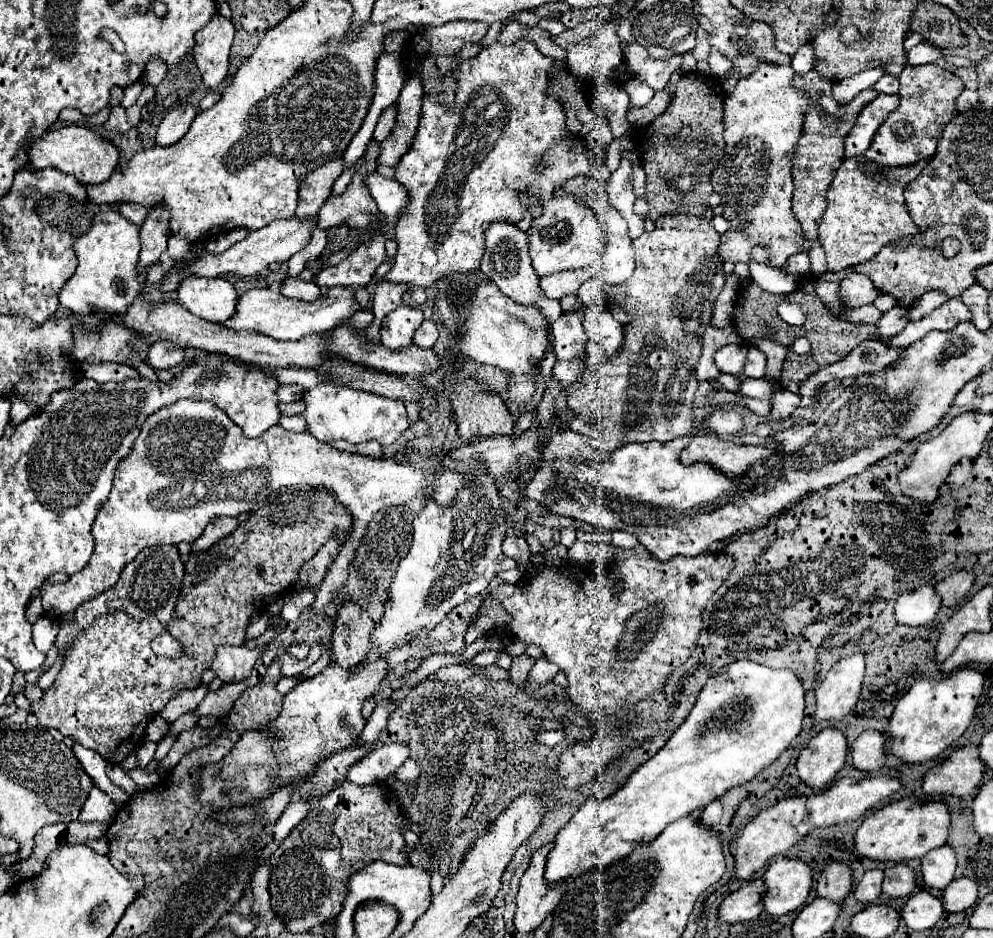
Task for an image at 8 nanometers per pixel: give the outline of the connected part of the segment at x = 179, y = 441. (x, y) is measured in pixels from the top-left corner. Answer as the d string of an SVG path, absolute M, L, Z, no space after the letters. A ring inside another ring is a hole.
M179 400L145 420L131 456L117 466L109 500L101 506L93 524L95 552L87 566L69 576L65 584L43 584L45 616L59 620L65 614L73 614L83 602L115 586L125 564L143 548L159 544L177 546L181 542L191 544L203 534L211 518L253 512L259 502L265 502L277 490L301 484L325 488L335 500L345 504L353 516L353 532L345 550L331 564L312 605L313 613L323 618L335 588L347 578L347 566L375 512L387 506L409 504L415 498L435 498L435 502L447 506L463 486L473 484L473 476L451 474L451 470L439 470L439 466L417 470L393 460L341 452L331 444L317 442L309 432L295 434L281 426L273 426L257 438L245 438L241 428L213 402ZM165 468L179 472L171 474ZM207 474L219 474L221 482L207 482Z

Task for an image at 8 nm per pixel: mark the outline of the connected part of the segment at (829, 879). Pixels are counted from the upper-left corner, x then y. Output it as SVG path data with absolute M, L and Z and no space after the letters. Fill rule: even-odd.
M831 862L817 880L817 898L827 898L831 902L843 902L851 892L851 868L839 862Z

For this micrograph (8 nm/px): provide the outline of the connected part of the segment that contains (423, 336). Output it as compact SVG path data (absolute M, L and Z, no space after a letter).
M425 320L425 322L417 328L417 332L415 332L415 336L413 336L413 342L415 342L419 348L431 348L431 346L437 342L437 338L439 338L439 334L437 334L435 322L433 322L433 320Z

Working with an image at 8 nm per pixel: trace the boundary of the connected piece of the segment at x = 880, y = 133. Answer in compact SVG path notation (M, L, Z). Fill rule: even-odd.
M925 64L917 66L915 70L903 68L899 80L901 80L899 90L901 104L881 124L881 130L877 130L871 148L861 156L867 160L871 158L881 166L915 164L923 158L933 156L947 122L951 122L951 118L955 116L955 100L963 90L959 78L953 72L941 68L941 64Z

